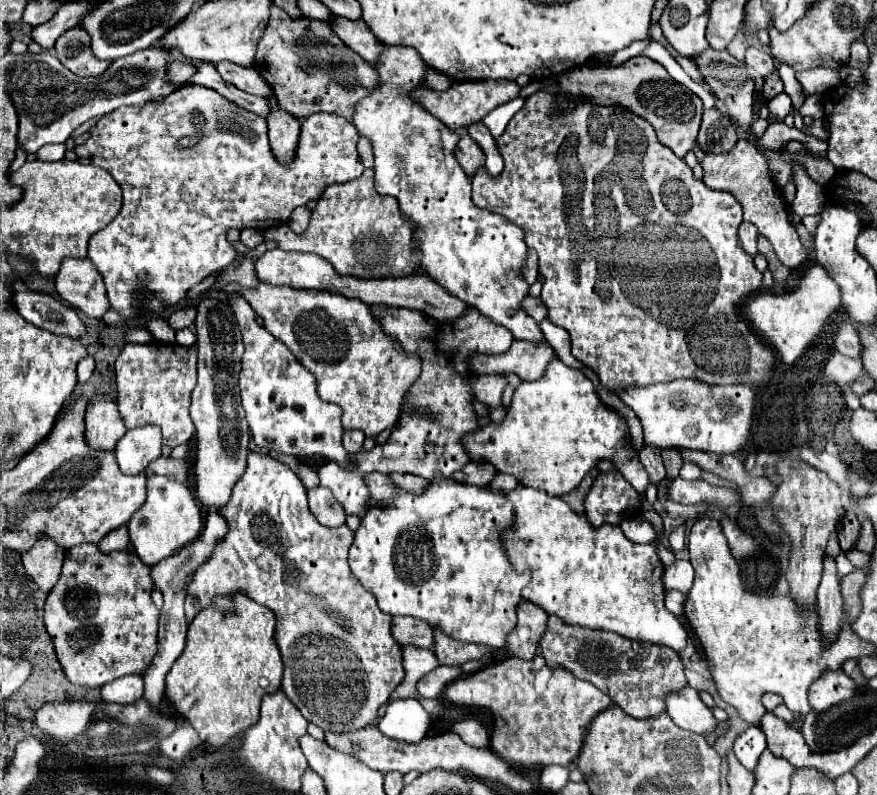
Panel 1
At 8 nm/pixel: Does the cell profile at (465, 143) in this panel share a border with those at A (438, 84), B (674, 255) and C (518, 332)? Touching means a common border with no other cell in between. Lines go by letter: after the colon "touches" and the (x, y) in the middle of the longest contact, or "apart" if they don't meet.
A: apart
B: touches (476, 170)
C: touches (463, 169)

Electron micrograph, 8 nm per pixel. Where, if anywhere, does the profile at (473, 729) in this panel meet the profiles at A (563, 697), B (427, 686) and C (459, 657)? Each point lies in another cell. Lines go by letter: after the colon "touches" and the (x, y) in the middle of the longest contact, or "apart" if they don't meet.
A: touches (489, 739)
B: apart
C: apart

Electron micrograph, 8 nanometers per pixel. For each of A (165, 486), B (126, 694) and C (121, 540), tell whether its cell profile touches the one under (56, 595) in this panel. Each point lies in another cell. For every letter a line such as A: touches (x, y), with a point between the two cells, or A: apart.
A: touches (140, 558)
B: touches (122, 677)
C: touches (111, 550)

